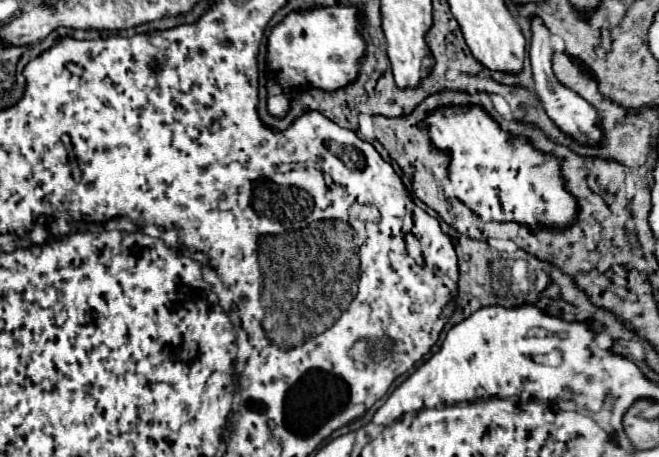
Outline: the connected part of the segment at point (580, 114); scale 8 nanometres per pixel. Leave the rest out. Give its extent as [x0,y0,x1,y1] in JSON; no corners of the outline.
[530,17,602,143]

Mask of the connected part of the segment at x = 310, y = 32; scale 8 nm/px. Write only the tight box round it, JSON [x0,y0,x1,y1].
[268,5,364,117]

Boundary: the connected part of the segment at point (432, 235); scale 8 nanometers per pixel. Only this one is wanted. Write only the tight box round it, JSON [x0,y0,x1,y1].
[413,206,459,279]

